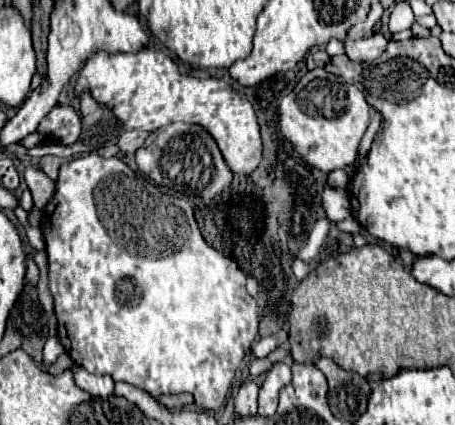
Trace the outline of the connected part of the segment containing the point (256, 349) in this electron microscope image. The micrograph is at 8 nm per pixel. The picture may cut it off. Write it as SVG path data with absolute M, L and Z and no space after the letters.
M278 331L276 335L270 335L270 337L262 337L254 347L252 347L252 355L254 357L266 357L276 345L282 345L286 341L286 331Z

